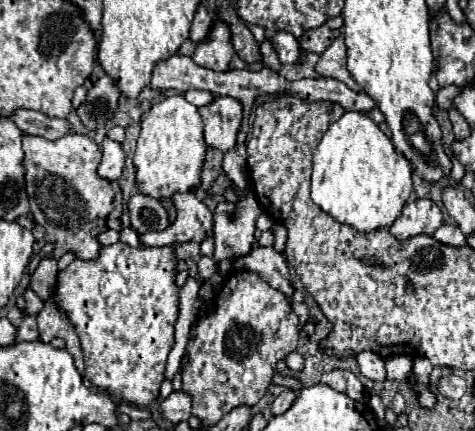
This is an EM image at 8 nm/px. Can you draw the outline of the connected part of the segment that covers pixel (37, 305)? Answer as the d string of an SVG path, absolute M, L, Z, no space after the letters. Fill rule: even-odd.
M26 287L24 293L22 293L22 297L26 301L26 313L28 315L34 315L34 313L38 313L44 307L42 299L38 299L38 295L32 291L32 287Z

